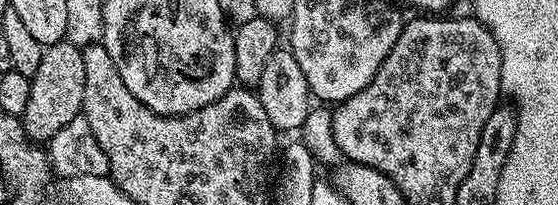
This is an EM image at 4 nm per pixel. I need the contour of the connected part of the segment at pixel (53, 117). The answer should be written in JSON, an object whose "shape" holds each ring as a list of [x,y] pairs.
{"shape":[[[65,38],[58,40],[54,44],[45,45],[42,49],[40,67],[36,69],[36,74],[30,77],[30,93],[28,94],[28,106],[24,106],[24,114],[20,118],[28,138],[35,142],[49,142],[72,118],[80,115],[82,103],[84,102],[84,58],[82,48],[75,44],[70,44]]]}

